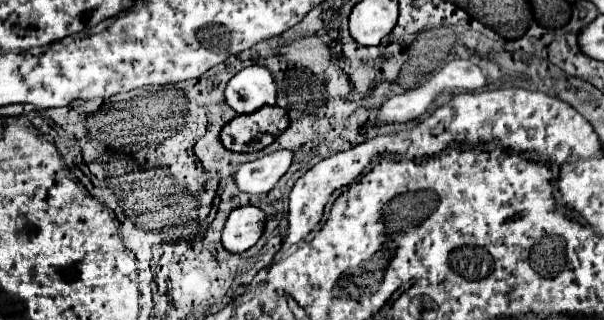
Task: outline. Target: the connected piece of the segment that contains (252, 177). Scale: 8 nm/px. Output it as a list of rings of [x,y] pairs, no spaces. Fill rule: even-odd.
[[[274,151],[260,159],[242,163],[234,175],[234,181],[240,191],[250,195],[268,193],[278,179],[288,171],[292,163],[292,151]]]

